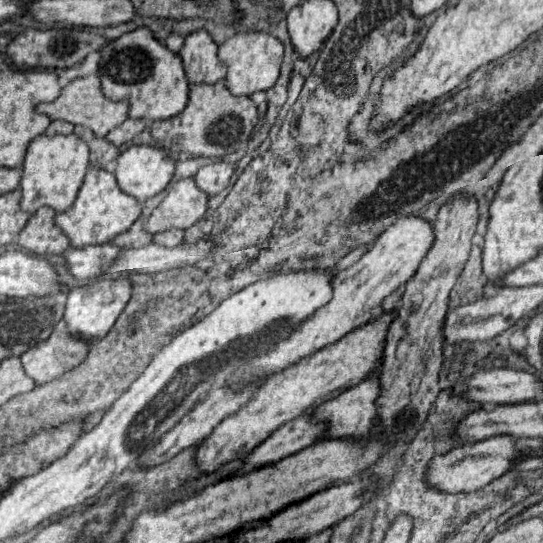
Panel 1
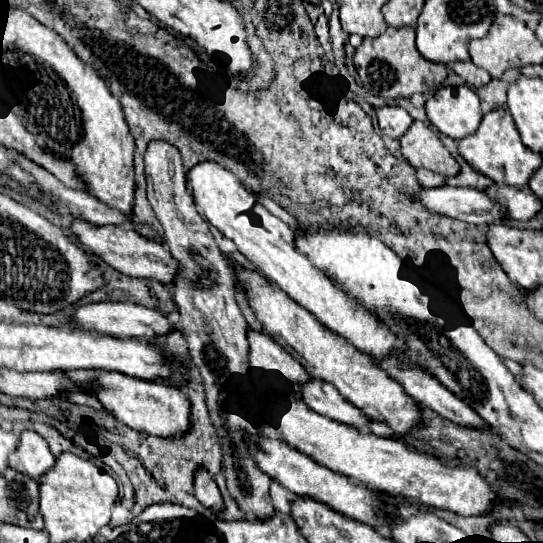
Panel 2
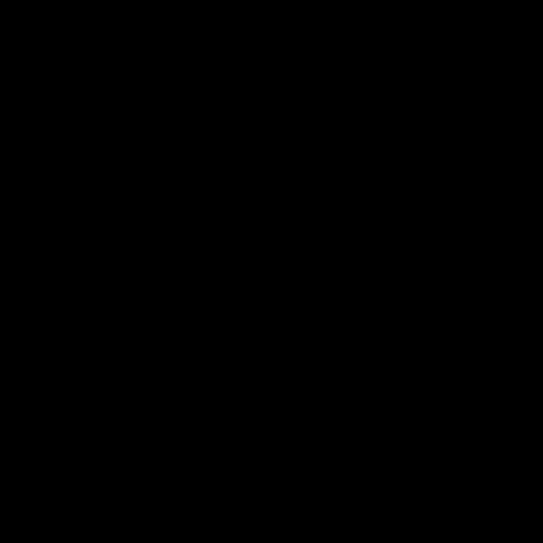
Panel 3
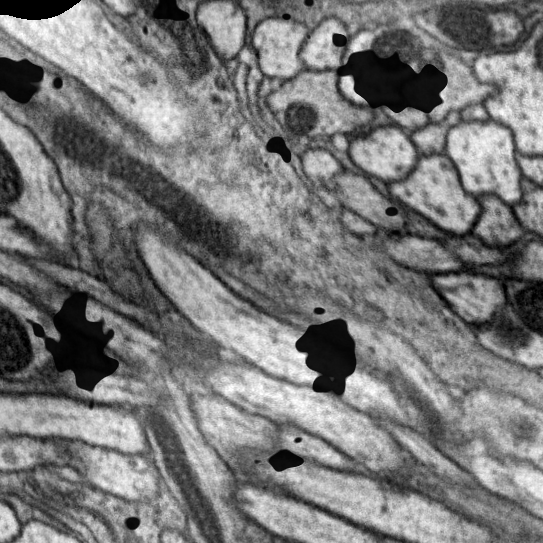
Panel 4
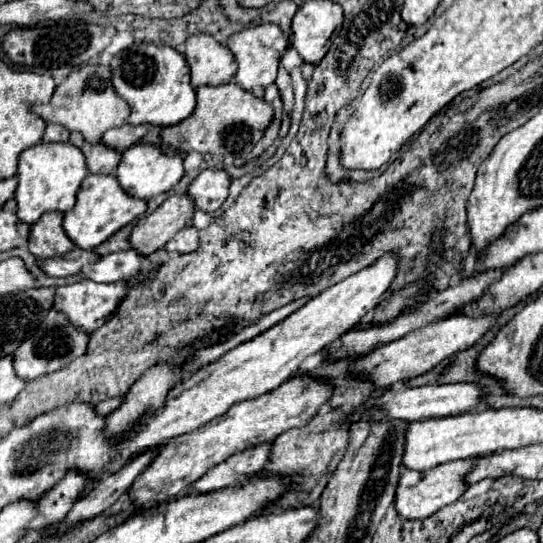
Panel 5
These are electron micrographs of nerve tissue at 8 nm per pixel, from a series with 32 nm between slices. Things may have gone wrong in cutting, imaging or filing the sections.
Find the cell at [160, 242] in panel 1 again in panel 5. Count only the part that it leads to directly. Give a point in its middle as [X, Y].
[187, 241]

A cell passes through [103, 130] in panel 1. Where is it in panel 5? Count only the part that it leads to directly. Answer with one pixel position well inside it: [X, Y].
[87, 102]

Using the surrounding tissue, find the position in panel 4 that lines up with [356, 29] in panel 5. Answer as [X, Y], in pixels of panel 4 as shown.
[184, 29]

